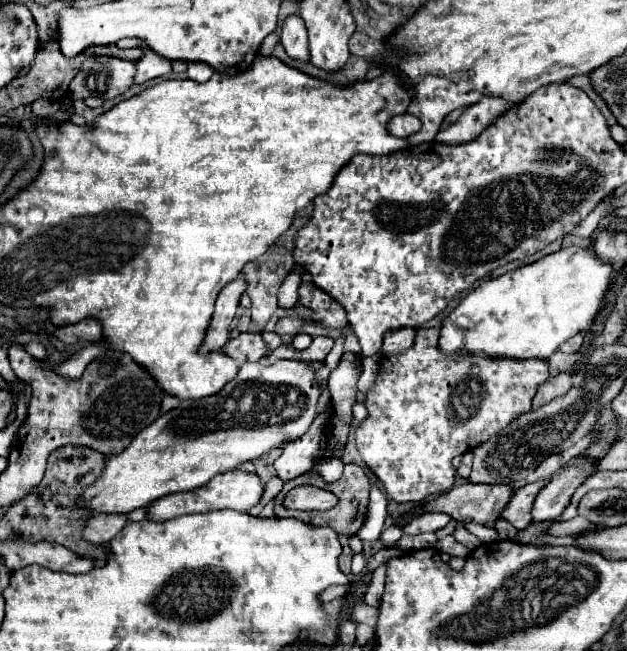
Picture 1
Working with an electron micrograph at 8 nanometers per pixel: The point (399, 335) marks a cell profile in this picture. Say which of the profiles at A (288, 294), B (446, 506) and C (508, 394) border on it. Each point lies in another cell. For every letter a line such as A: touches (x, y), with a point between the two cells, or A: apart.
A: apart
B: apart
C: touches (403, 350)

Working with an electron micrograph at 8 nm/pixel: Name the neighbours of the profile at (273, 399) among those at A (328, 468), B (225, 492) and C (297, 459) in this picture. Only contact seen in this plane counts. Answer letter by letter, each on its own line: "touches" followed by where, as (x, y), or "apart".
A: apart
B: touches (193, 488)
C: touches (307, 430)

